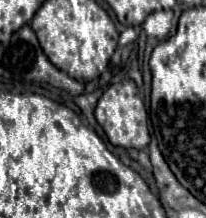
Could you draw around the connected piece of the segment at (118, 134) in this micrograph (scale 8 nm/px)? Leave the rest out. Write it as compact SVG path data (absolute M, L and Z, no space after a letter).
M125 80L119 84L111 84L103 96L97 102L95 108L95 118L105 130L109 142L113 146L123 146L123 148L137 148L143 150L149 144L149 128L147 128L147 110L145 104L137 92L137 86L133 80Z

